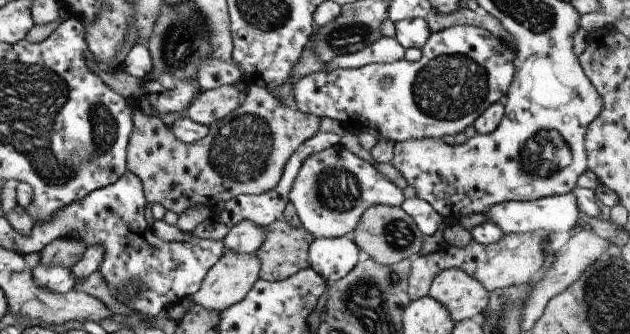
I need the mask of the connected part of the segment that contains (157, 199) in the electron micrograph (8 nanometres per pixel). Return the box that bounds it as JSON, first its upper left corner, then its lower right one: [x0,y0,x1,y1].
[126,85,321,215]

